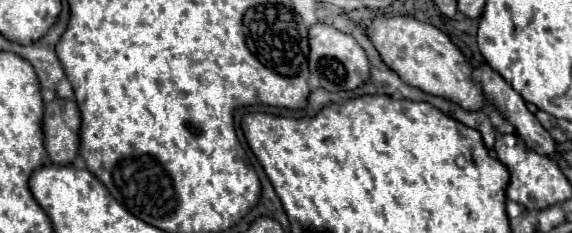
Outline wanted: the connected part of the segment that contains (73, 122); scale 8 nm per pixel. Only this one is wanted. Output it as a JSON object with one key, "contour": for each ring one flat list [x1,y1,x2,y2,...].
{"contour":[[56,96,44,104,44,148,54,164,70,164,78,154,80,112,74,100]]}

